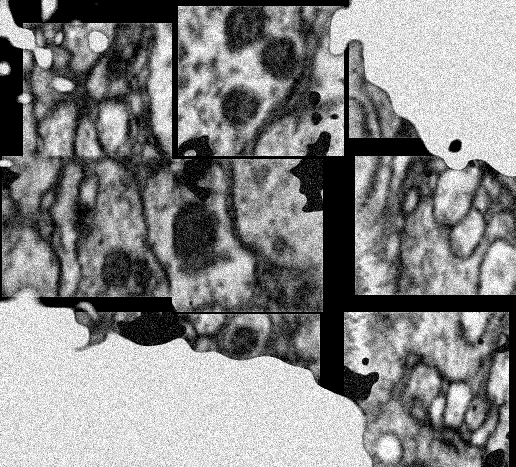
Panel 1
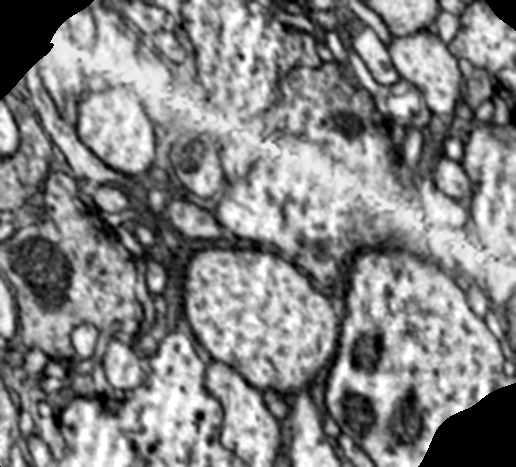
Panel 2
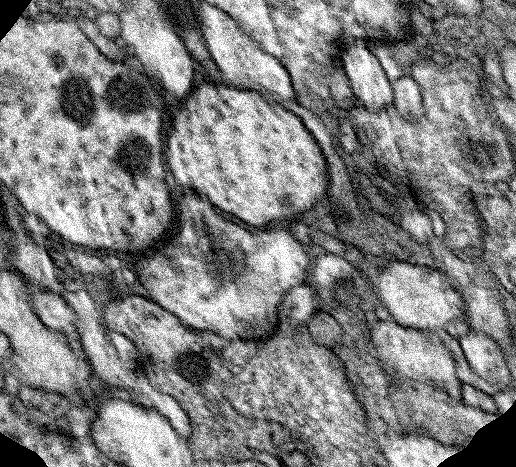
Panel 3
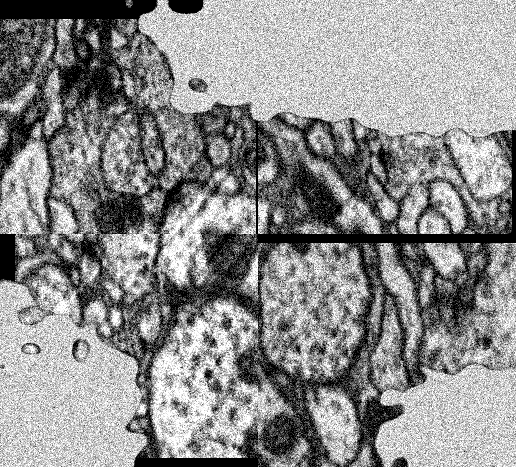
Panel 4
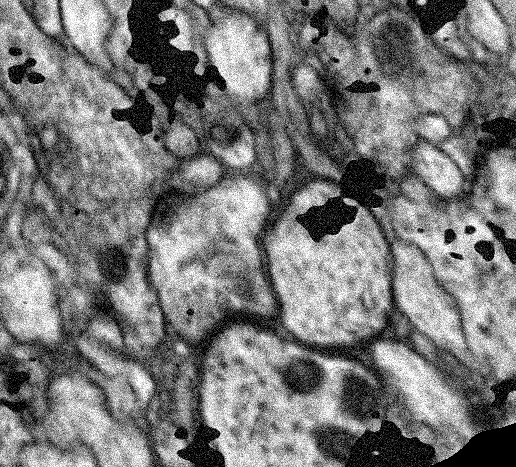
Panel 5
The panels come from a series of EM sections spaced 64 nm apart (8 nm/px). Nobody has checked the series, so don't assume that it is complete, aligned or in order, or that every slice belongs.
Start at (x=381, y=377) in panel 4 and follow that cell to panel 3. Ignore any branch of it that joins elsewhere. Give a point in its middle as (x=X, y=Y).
(x=235, y=56)

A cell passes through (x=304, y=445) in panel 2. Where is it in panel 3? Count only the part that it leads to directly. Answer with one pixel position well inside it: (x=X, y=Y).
(x=164, y=57)

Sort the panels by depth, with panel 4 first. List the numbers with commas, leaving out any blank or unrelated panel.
4, 1, 3, 5, 2

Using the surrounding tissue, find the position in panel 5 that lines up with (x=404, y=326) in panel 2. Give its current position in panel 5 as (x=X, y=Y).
(x=265, y=397)

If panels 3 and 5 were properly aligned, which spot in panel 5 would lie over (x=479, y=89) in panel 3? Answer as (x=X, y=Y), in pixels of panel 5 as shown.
(x=455, y=60)

